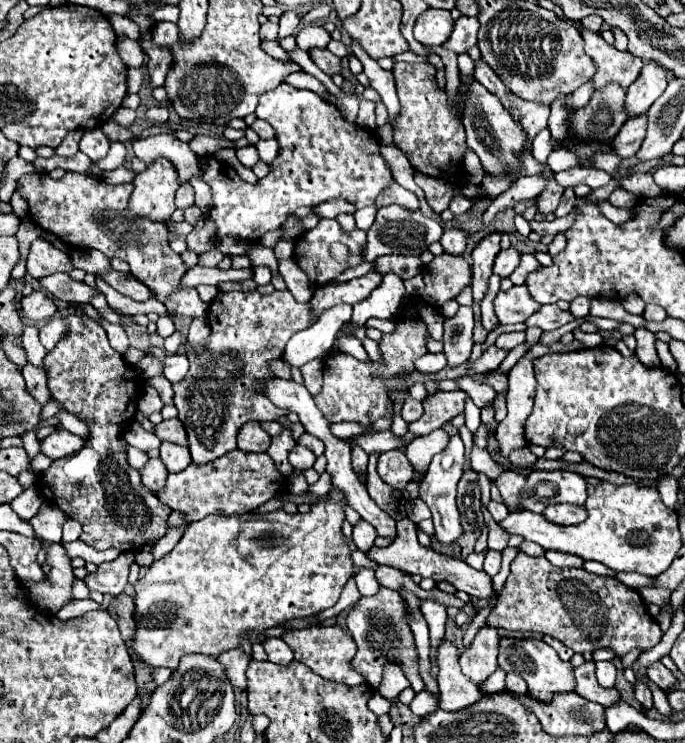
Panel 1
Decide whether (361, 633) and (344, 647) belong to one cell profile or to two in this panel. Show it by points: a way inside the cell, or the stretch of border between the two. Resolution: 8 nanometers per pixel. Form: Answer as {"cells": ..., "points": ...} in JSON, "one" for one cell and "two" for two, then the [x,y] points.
{"cells":"two","points":[[346,629],[357,645],[356,654],[353,656],[350,665],[353,667],[353,670],[364,676],[365,682]]}

